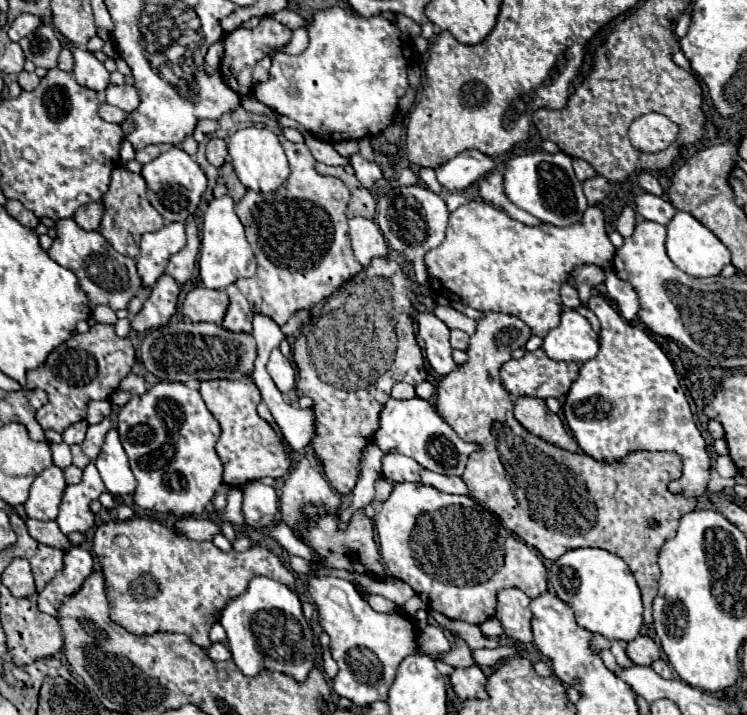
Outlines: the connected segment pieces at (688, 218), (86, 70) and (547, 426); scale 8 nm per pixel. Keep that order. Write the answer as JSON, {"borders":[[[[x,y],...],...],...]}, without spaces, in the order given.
{"borders":[[[[676,212],[672,222],[668,224],[668,236],[666,236],[666,250],[670,260],[682,268],[690,276],[718,276],[726,264],[730,264],[730,250],[692,214],[688,212]]],[[[72,44],[70,52],[74,56],[74,80],[84,88],[104,92],[110,84],[110,72],[104,68],[104,64],[84,46]]],[[[520,396],[514,400],[514,416],[532,434],[548,442],[560,444],[560,448],[564,450],[570,450],[570,452],[580,450],[572,432],[566,430],[562,418],[548,410],[546,400],[536,396]]]]}

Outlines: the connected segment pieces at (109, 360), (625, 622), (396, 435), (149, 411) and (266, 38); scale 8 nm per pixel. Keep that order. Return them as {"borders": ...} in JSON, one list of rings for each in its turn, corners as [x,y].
{"borders":[[[[94,324],[86,334],[74,334],[70,340],[60,344],[36,372],[28,372],[26,388],[42,388],[48,394],[48,404],[44,404],[36,412],[36,422],[44,430],[54,428],[58,432],[64,432],[70,424],[84,420],[86,418],[86,404],[90,400],[106,400],[106,398],[110,398],[118,390],[120,380],[124,376],[128,376],[132,364],[134,364],[134,346],[132,346],[132,342],[128,338],[116,336],[112,324]]],[[[574,548],[562,554],[550,568],[550,584],[556,596],[566,602],[576,622],[608,640],[630,642],[642,628],[642,600],[640,588],[628,564],[616,554],[602,548]]],[[[414,396],[410,400],[396,400],[390,398],[382,412],[378,430],[374,432],[374,442],[382,452],[398,452],[404,456],[414,458],[422,468],[428,468],[438,474],[448,476],[462,476],[466,460],[472,452],[472,444],[462,440],[454,428],[440,416],[436,406],[420,396]]],[[[158,382],[146,394],[132,396],[118,412],[118,432],[122,446],[130,458],[130,468],[136,476],[136,490],[132,494],[134,504],[156,514],[168,514],[174,518],[198,516],[206,504],[212,502],[222,488],[222,460],[216,452],[216,440],[220,438],[220,424],[204,404],[198,390],[182,382]]],[[[264,16],[260,20],[260,24],[252,30],[246,28],[236,28],[234,32],[230,32],[224,40],[224,58],[220,62],[220,72],[226,80],[226,84],[238,92],[240,96],[252,94],[254,84],[252,84],[252,68],[256,66],[256,62],[260,62],[262,58],[266,58],[268,54],[274,54],[278,48],[286,46],[292,38],[292,30],[276,20],[272,20],[270,16]]]]}

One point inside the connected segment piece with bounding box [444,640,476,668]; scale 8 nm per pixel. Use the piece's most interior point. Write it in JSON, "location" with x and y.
{"location":[458,657]}

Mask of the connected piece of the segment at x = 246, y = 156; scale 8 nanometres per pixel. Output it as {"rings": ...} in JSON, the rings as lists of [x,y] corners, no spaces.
{"rings":[[[242,128],[236,134],[228,136],[228,154],[232,158],[232,166],[240,178],[240,182],[254,192],[276,192],[276,188],[280,188],[284,184],[284,180],[290,174],[288,168],[288,160],[284,154],[284,148],[278,140],[278,136],[274,132],[270,132],[268,128]]]}

